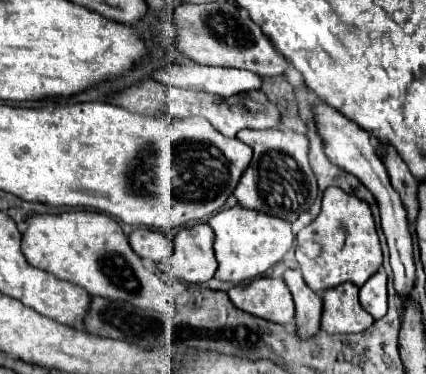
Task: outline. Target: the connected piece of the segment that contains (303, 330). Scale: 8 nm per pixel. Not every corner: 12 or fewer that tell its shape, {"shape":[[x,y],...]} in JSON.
{"shape":[[286,269],[298,337],[314,339],[320,331],[322,297]]}

